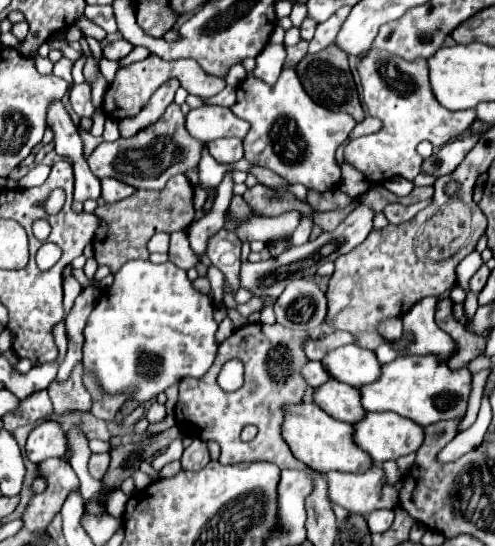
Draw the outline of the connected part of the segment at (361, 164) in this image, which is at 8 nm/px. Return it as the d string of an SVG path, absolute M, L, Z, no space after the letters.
M370 51L360 63L362 79L362 97L368 109L368 115L382 121L382 129L374 135L364 135L352 139L344 149L344 159L354 169L358 169L370 183L384 183L394 175L414 179L420 173L422 157L416 153L420 141L428 139L432 145L444 145L450 139L456 139L470 131L476 121L474 109L466 111L448 111L438 105L434 93L430 93L430 79L426 61L404 61L386 51Z

